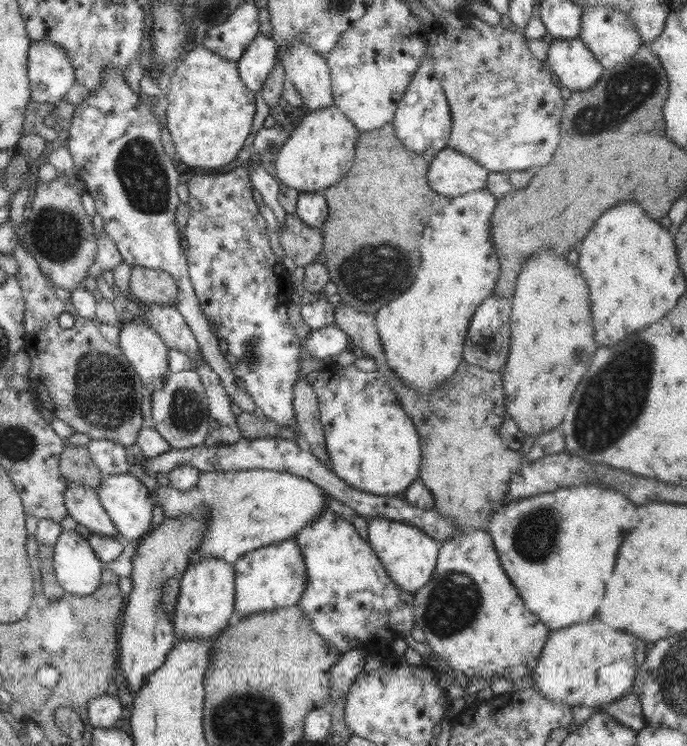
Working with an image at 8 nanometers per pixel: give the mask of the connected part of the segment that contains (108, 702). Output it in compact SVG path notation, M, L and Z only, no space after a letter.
M106 693L88 701L87 715L92 729L114 727L121 714L122 703L117 693Z

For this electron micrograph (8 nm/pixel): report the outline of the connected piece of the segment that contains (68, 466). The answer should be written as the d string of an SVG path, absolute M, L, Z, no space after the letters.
M64 444L60 455L59 469L66 480L82 483L96 490L104 477L94 464L86 446Z

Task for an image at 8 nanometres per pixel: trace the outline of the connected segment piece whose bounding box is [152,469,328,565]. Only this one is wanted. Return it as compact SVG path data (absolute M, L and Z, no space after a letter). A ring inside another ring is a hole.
M233 470L206 471L199 473L196 484L187 491L176 490L172 485L160 485L152 494L154 503L157 502L163 510L163 521L166 518L177 518L195 510L207 512L207 527L203 532L202 542L192 554L190 562L205 558L221 558L228 564L234 564L240 557L250 551L280 543L296 536L297 532L327 508L325 492L313 482L278 470Z

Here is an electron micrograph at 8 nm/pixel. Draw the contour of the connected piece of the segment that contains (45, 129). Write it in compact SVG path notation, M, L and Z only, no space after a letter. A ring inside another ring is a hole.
M30 101L24 113L24 123L22 124L22 136L36 134L42 137L45 142L53 142L58 138L58 132L51 125L56 120L57 106L50 103ZM55 113L55 116L52 116Z

